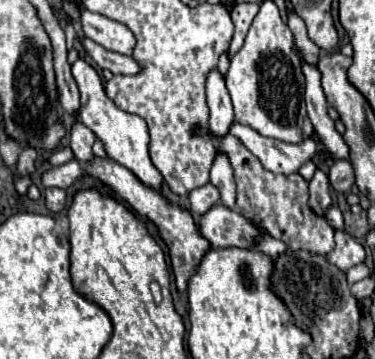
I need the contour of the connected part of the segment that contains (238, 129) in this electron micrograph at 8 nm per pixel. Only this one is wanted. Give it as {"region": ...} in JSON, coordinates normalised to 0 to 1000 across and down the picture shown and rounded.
{"region":[[[629,337],[619,343],[613,370],[624,382],[635,382],[656,404],[656,415],[667,426],[677,426],[693,443],[693,454],[725,482],[757,482],[757,487],[795,482],[805,454],[837,443],[837,432],[843,432],[837,387],[816,387],[795,404],[752,398],[741,387],[699,382],[699,376],[688,376],[688,365],[677,365],[656,348],[640,348]]]}

